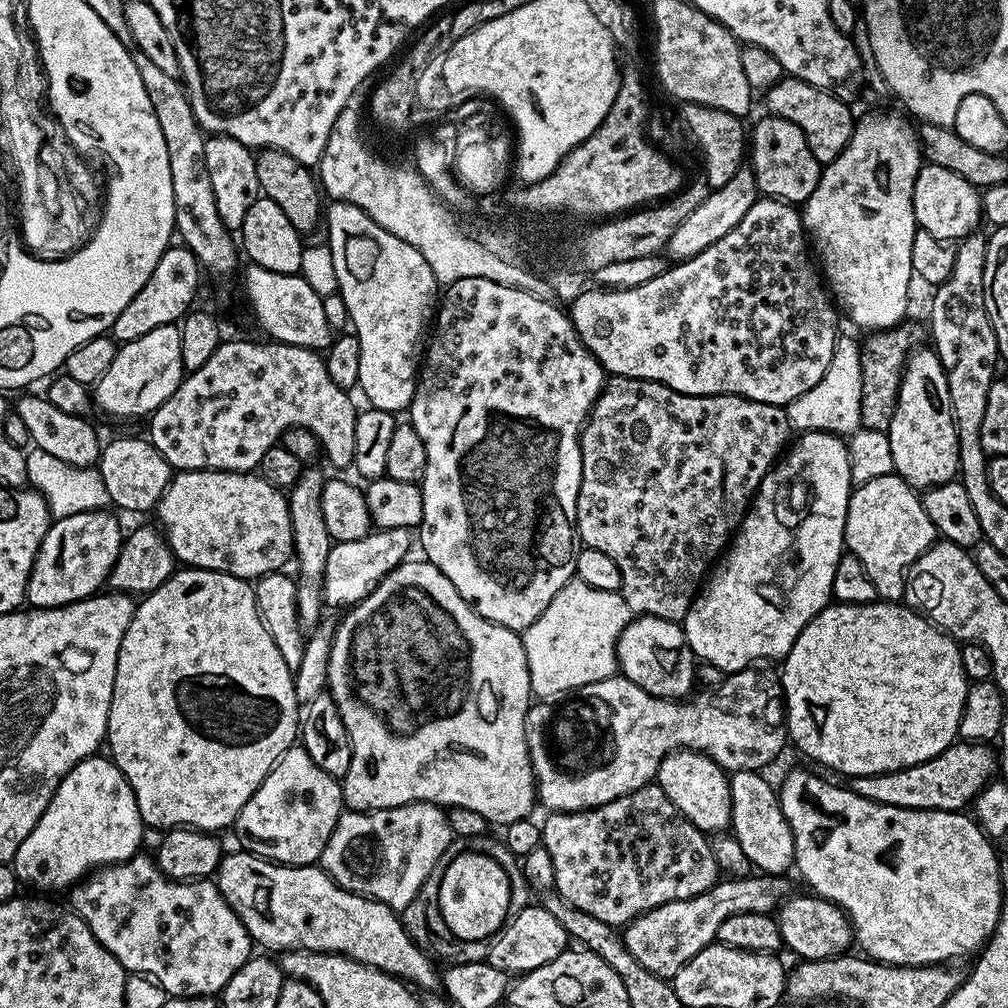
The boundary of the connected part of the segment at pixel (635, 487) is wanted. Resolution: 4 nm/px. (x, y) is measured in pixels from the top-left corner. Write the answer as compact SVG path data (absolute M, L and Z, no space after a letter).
M612 376L605 383L600 397L592 405L588 423L580 432L582 462L579 467L584 471L584 477L581 478L580 489L576 492L574 523L576 535L583 547L602 550L602 554L610 554L610 558L614 558L622 574L619 593L624 597L626 606L632 613L636 616L657 616L663 620L683 621L702 587L702 581L709 575L714 561L725 551L726 545L739 528L740 521L744 519L744 514L755 497L756 489L764 481L764 475L770 471L778 457L785 451L789 443L788 432L790 433L790 425L787 411L781 405L767 404L763 398L753 398L747 394L742 396L687 396L670 390L666 385L653 380L639 380L629 376Z

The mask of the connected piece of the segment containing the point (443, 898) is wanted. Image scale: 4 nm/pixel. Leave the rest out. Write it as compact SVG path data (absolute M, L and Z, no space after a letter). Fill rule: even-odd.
M464 852L450 860L440 872L438 894L446 926L457 940L487 941L495 937L509 919L508 903L514 900L510 873L494 857L484 852Z

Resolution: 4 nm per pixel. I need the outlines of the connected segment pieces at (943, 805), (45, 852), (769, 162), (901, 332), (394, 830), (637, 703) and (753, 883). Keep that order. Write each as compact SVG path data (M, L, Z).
M953 742L942 754L930 758L921 764L915 764L909 768L903 768L897 772L883 772L873 776L853 776L850 780L850 787L862 798L873 800L886 806L898 806L899 808L937 808L943 812L954 812L963 809L963 804L971 805L977 793L985 788L993 779L992 771L995 773L998 768L998 756L992 752L987 743L984 742Z
M93 754L85 760L79 760L64 775L42 818L38 818L34 830L30 830L22 846L18 846L10 863L21 885L33 884L34 887L45 888L48 892L54 891L55 888L68 890L97 868L103 868L105 864L120 864L137 855L141 851L140 839L143 838L144 832L146 833L146 825L140 819L136 796L122 770L112 763L111 759L104 757L103 760L100 754Z
M765 115L765 120L760 120L756 124L756 129L750 132L750 167L752 173L756 175L756 187L765 197L773 200L787 200L793 206L803 205L805 200L810 198L810 194L818 186L822 166L814 158L812 148L808 144L808 138L796 124L783 120L781 116Z
M908 322L887 330L877 331L863 345L860 361L862 362L862 410L860 423L870 430L887 433L894 418L896 399L900 393L900 379L904 377L904 365L917 343L916 332Z
M417 802L397 808L377 808L371 812L348 810L341 815L332 837L328 839L328 845L324 847L322 864L330 870L332 879L347 892L357 892L360 896L368 896L394 910L403 910L410 906L414 894L418 894L428 875L437 871L438 865L445 859L444 851L451 846L452 840L454 833L448 825L445 809L434 804Z
M749 666L743 668L741 672L729 672L717 688L700 690L700 693L697 691L679 700L663 700L661 696L650 694L642 690L642 686L630 682L623 674L587 684L582 689L583 695L595 703L606 706L608 711L606 723L610 726L610 730L616 731L616 741L614 741L616 761L614 766L610 766L610 778L616 782L615 795L624 796L628 792L653 783L662 758L682 748L703 752L729 773L764 770L764 767L783 750L784 740L786 744L789 734L786 727L786 705L783 699L778 698L777 677L775 680L770 673L763 672L760 668L763 667Z
M779 873L749 874L744 877L722 878L700 895L689 900L666 902L649 912L643 912L623 925L624 945L634 954L634 958L650 974L671 981L673 976L694 958L708 944L716 940L718 926L726 918L738 912L773 913L795 891L787 875Z

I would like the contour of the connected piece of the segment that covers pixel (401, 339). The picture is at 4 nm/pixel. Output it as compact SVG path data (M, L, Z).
M329 203L326 224L327 220L328 252L340 287L338 295L346 302L348 319L351 327L356 327L354 335L360 343L359 391L364 391L371 407L400 414L411 405L416 393L418 361L426 336L424 323L429 323L438 296L436 275L410 242L394 238L390 230L382 230L358 206Z

